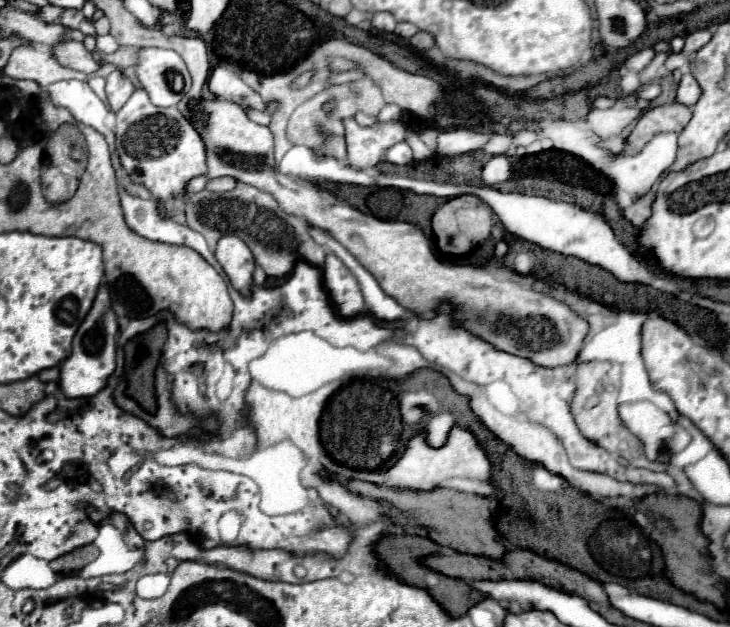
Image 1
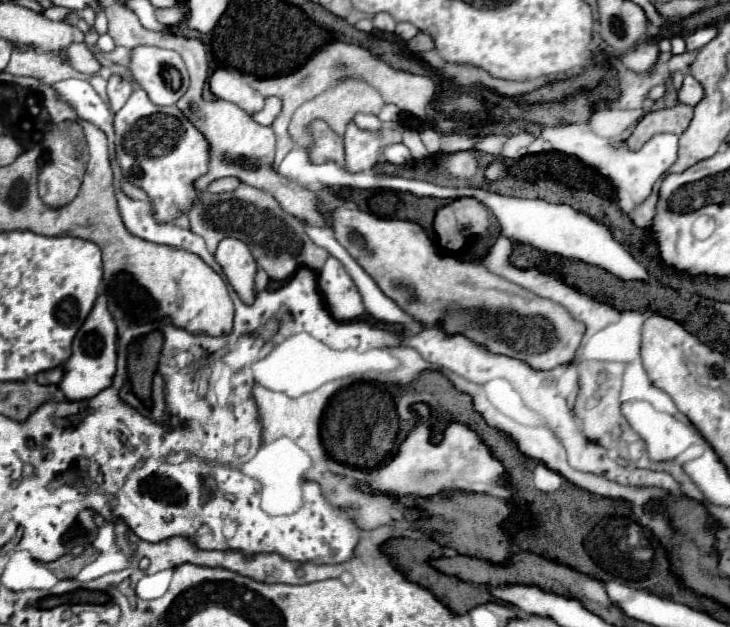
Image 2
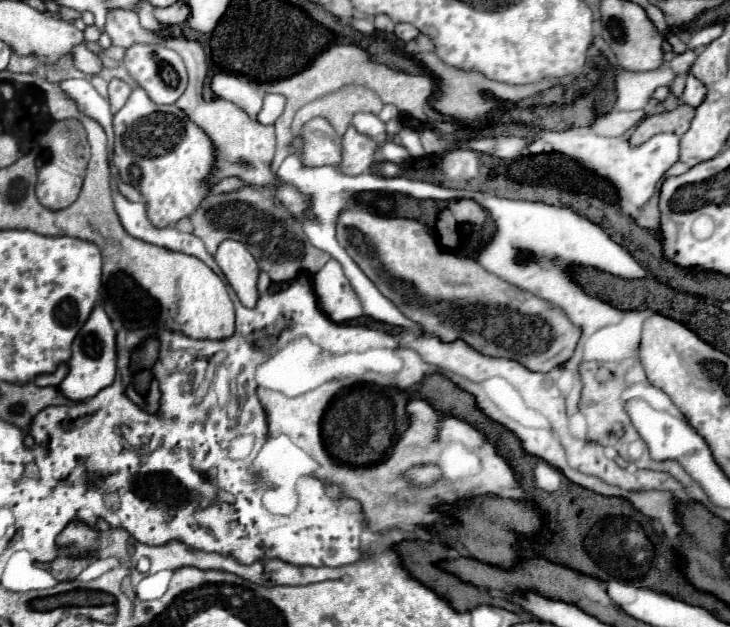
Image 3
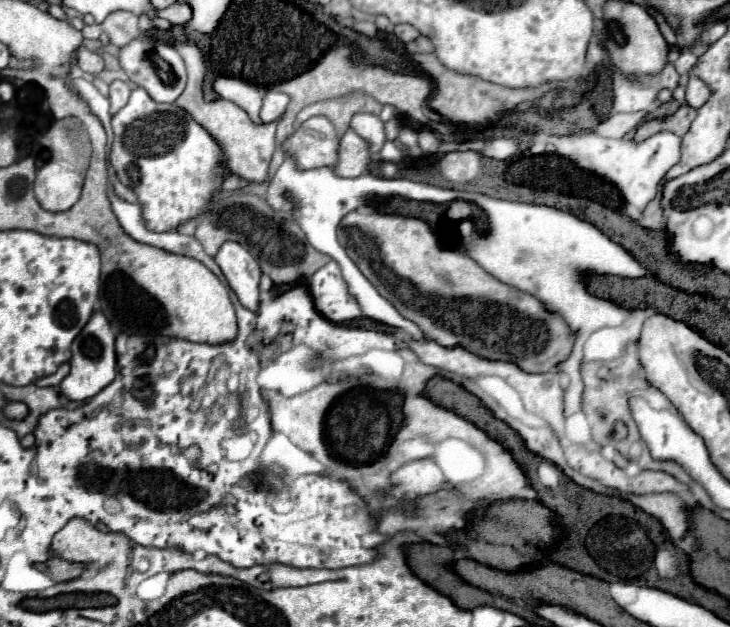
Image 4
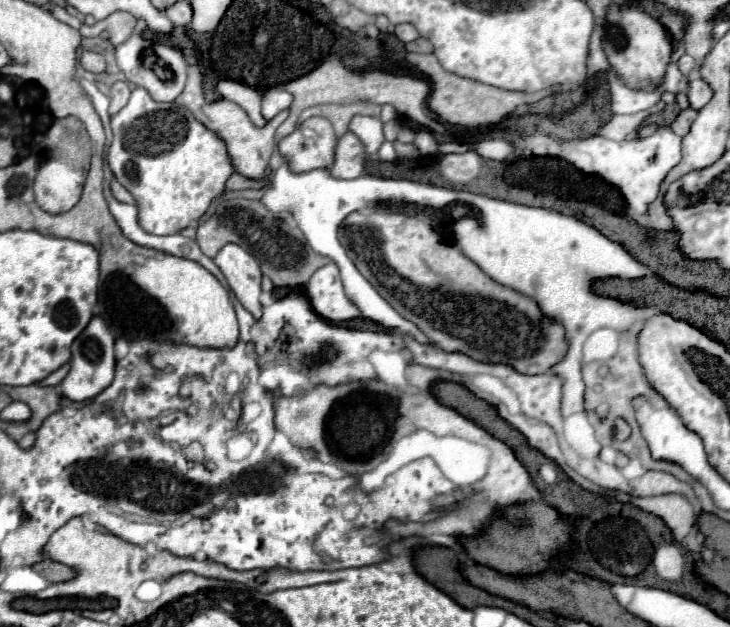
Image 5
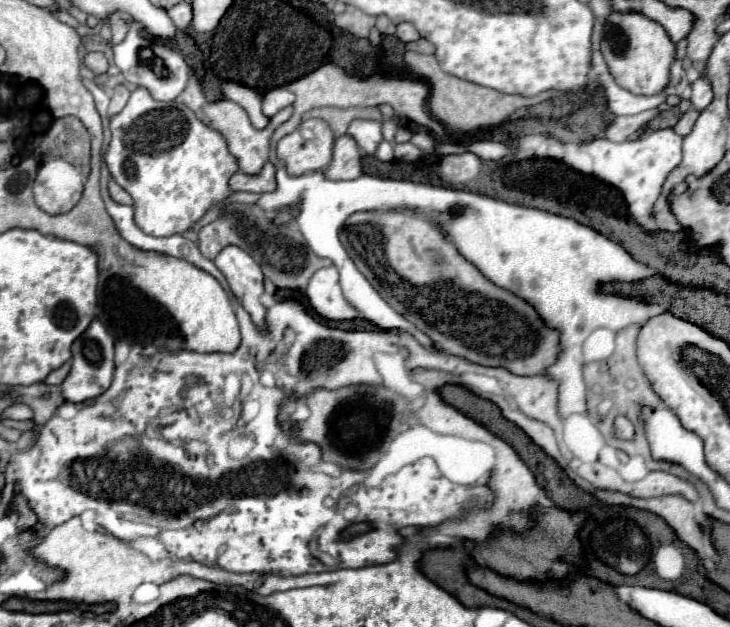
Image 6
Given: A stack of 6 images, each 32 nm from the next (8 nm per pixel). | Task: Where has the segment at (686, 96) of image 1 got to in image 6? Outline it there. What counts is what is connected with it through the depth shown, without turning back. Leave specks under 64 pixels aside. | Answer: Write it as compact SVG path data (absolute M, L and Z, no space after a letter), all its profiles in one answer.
M698 78L692 84L692 104L696 110L704 110L712 102L712 86L704 78Z

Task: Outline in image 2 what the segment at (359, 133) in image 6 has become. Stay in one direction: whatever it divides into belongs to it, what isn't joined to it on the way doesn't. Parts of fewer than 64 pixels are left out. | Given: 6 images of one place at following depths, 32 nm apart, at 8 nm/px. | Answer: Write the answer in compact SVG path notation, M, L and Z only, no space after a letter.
M358 114L356 118L354 118L354 122L356 122L356 126L358 128L362 128L362 130L382 130L382 122L378 120L378 116L374 118L374 116L364 116L364 114Z

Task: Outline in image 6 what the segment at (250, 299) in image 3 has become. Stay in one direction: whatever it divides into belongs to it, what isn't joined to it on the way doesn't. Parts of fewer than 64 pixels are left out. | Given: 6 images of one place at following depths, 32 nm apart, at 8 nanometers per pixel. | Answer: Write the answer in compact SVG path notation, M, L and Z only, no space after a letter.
M226 246L216 256L214 264L228 280L232 294L250 314L254 326L258 326L260 332L268 332L266 308L260 302L260 296L264 294L264 276L254 258L238 246Z

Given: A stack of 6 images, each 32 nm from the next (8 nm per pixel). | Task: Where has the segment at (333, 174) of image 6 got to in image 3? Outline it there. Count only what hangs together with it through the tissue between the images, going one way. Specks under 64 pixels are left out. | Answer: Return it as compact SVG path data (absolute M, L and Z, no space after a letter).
M350 126L342 138L342 162L338 166L340 172L346 176L366 172L374 162L374 148L376 144L368 136L362 136Z

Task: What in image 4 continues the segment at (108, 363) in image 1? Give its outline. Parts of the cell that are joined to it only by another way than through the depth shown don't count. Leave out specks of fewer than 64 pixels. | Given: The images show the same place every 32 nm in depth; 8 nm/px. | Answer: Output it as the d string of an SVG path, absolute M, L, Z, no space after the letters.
M94 312L90 322L82 328L82 332L72 342L72 358L70 358L70 374L62 380L60 390L66 398L74 402L86 402L104 390L116 376L116 354L114 354L114 332L102 312Z

